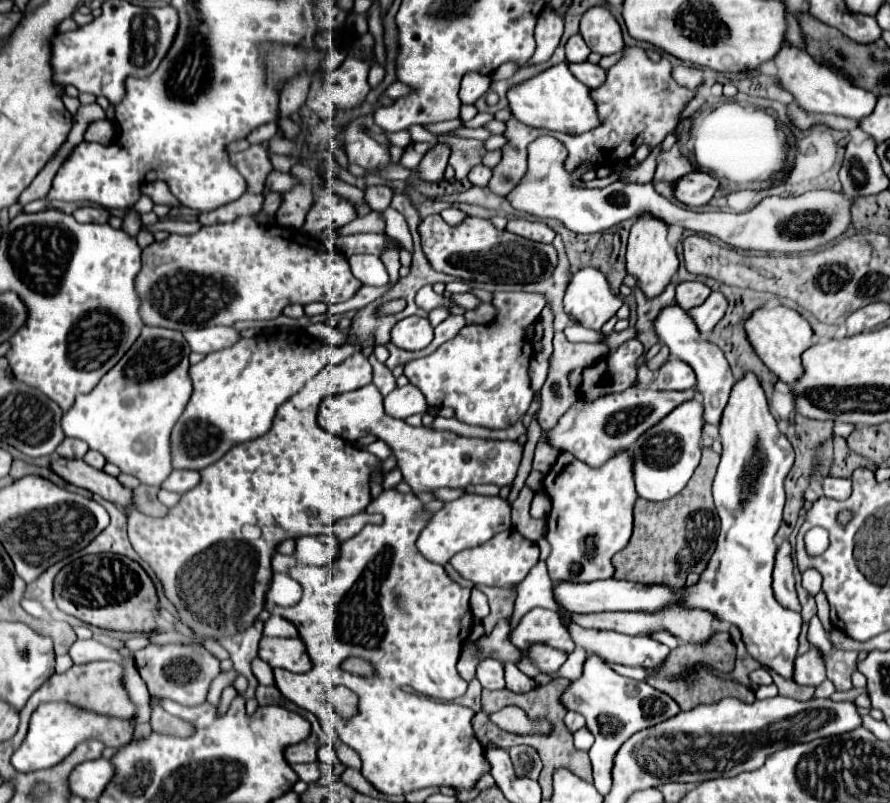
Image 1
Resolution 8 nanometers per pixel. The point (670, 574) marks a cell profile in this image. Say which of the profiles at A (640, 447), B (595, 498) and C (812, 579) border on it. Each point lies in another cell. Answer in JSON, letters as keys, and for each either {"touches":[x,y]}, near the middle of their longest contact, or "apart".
{"A":{"touches":[681,489]},"B":{"touches":[628,540]},"C":"apart"}

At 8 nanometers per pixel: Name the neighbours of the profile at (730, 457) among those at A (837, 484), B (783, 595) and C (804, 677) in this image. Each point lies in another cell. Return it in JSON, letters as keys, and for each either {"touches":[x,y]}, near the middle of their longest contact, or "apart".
{"A":"apart","B":{"touches":[773,591]},"C":{"touches":[794,667]}}

